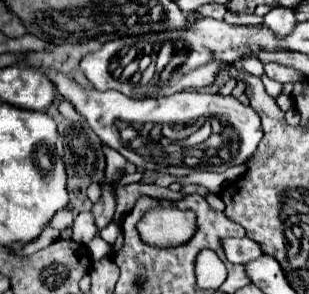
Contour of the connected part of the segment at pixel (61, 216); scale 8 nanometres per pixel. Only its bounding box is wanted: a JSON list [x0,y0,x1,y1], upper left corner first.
[49,206,74,229]

